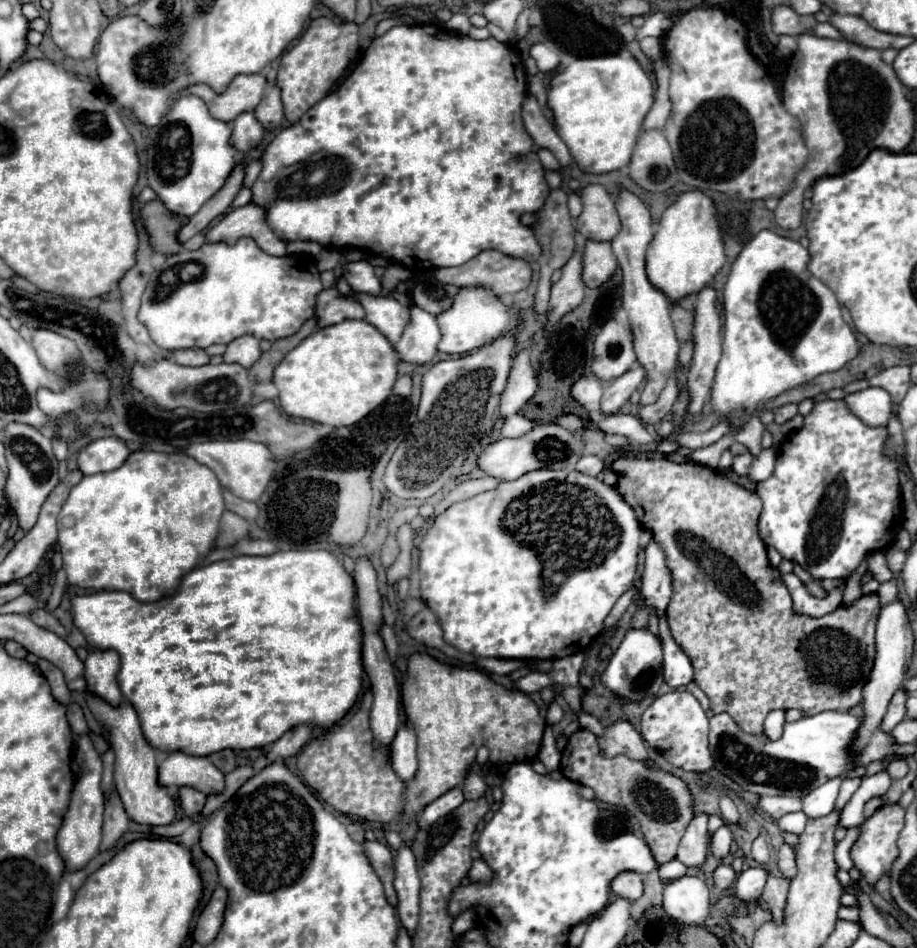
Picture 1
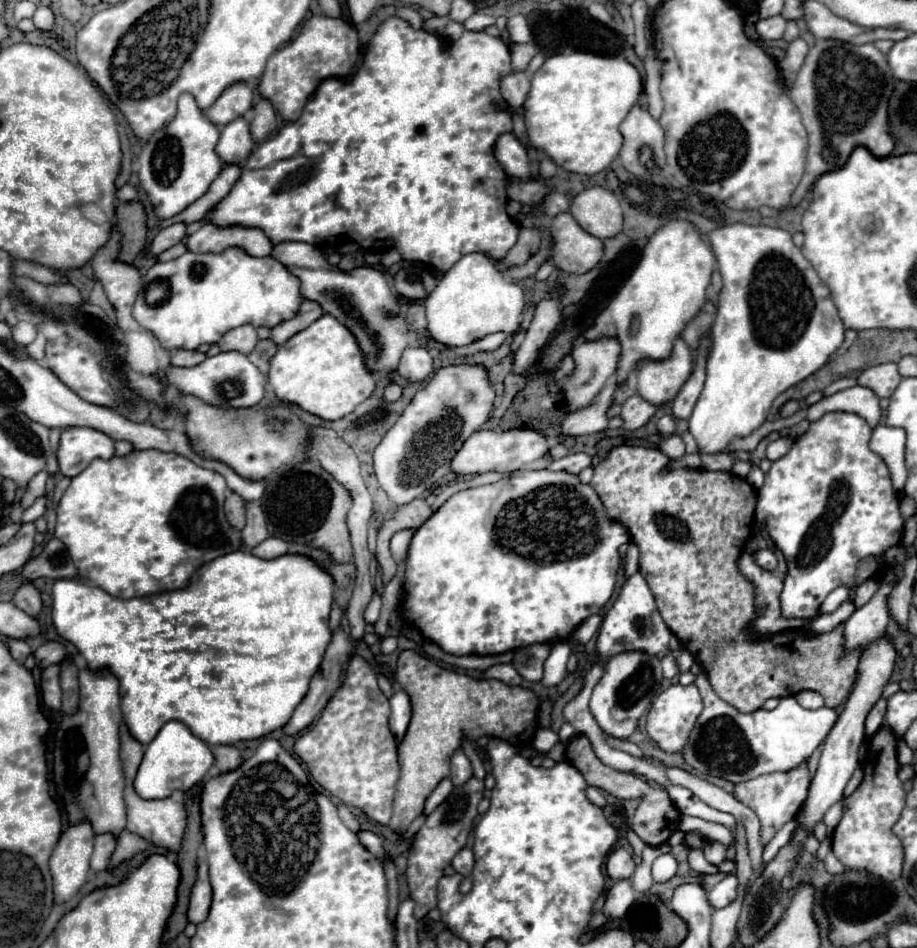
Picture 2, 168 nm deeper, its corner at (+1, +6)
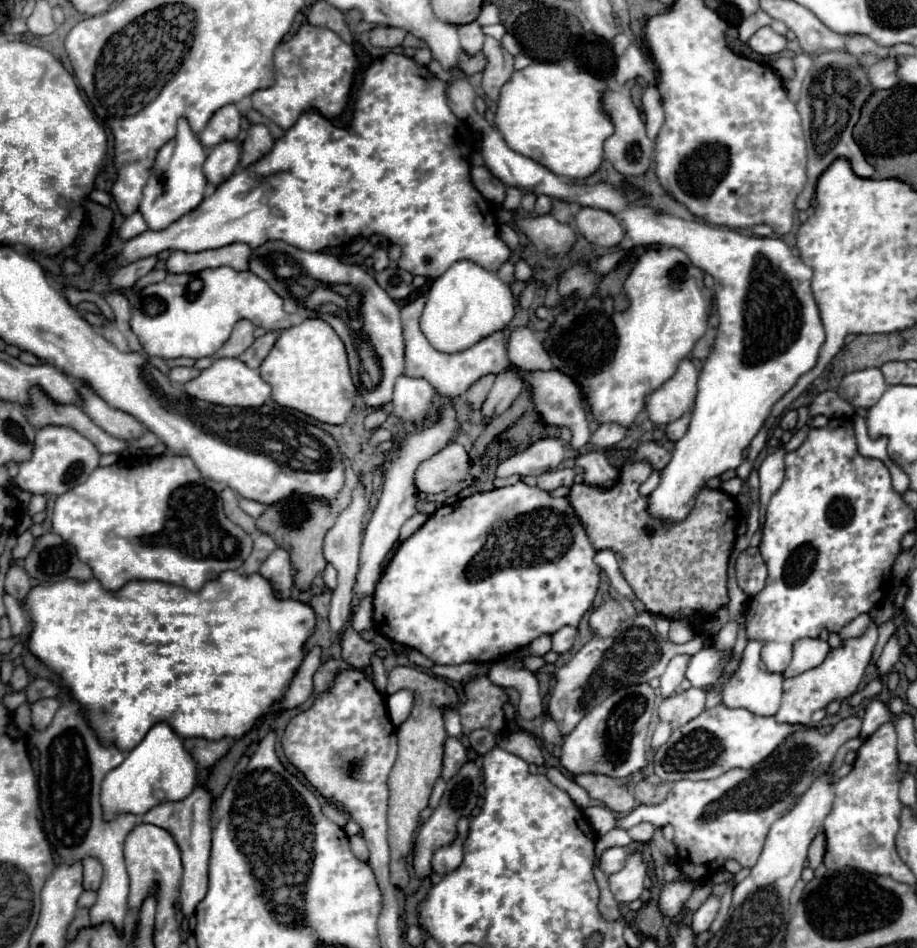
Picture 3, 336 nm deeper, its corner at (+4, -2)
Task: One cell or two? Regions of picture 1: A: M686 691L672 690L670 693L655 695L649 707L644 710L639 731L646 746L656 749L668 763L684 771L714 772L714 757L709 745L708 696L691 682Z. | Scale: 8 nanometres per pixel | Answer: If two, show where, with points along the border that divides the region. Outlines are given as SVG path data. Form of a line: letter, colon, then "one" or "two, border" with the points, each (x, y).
A: two, border (686, 691), (697, 700), (705, 710)

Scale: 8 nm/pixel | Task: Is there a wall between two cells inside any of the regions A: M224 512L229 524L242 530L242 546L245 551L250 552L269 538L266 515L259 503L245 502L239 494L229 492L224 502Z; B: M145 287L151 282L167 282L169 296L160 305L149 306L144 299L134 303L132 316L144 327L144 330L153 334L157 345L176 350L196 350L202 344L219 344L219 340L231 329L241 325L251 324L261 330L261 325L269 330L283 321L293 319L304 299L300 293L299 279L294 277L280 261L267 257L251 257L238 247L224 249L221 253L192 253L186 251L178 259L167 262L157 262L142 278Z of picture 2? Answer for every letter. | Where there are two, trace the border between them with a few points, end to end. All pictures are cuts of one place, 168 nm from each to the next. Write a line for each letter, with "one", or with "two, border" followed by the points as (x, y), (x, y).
A: two, border (246, 502), (245, 523), (242, 530)
B: one

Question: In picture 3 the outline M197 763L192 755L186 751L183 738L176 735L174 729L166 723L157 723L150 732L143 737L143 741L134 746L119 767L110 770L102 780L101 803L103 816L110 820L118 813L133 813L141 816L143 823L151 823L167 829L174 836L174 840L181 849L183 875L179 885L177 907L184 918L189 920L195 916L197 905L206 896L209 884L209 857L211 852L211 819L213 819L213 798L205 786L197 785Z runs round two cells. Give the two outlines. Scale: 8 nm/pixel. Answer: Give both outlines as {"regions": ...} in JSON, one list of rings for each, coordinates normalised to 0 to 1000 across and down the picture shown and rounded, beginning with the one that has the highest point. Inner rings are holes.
{"regions":[[[[171,763],[155,783],[136,794],[134,805],[112,821],[109,840],[112,861],[117,865],[129,858],[156,861],[177,847],[198,845],[216,829],[215,810],[214,803],[201,788],[200,778],[192,775],[185,765]]],[[[214,829],[198,845],[181,846],[164,853],[154,861],[156,868],[165,868],[182,874],[197,896],[200,923],[195,934],[193,957],[201,968],[213,966],[215,955],[225,945],[228,932],[228,904],[230,899],[230,864],[232,864],[232,842],[224,829]]]]}

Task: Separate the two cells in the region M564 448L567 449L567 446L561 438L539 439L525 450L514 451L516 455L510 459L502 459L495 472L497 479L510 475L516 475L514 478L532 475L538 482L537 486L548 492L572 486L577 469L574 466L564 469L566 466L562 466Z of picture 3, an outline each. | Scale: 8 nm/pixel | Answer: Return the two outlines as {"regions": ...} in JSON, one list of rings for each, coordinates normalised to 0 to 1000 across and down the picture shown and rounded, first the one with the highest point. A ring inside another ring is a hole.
{"regions":[[[[612,462],[588,463],[573,475],[561,476],[563,480],[558,480],[556,484],[547,484],[540,498],[542,505],[556,501],[563,501],[561,504],[575,501],[583,503],[606,496],[615,491],[615,473],[618,474],[618,470]]],[[[613,492],[606,496],[583,502],[582,504],[587,508],[586,513],[598,519],[604,518],[610,514],[624,513],[629,495],[626,492],[623,492],[624,495],[615,495],[616,493],[617,492]]]]}

